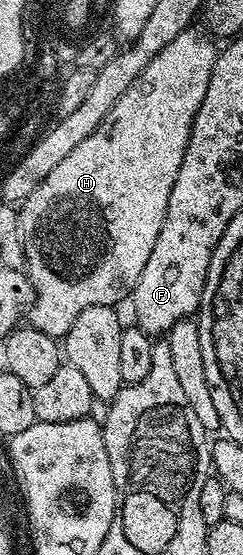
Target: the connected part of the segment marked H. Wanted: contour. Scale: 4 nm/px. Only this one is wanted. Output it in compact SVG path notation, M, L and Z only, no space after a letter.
M188 29L180 33L176 41L164 45L164 49L160 49L160 53L156 53L156 57L148 61L148 65L136 77L136 81L124 93L124 97L116 101L116 105L104 117L101 125L91 135L84 137L84 141L80 141L80 145L76 145L76 149L72 149L72 153L68 153L68 157L64 157L64 161L60 161L60 165L56 165L56 169L52 169L52 173L44 177L44 181L40 181L40 185L32 189L32 193L17 208L22 251L26 254L26 273L31 284L36 285L36 298L28 311L28 323L29 326L40 329L40 333L48 333L54 339L61 340L72 329L76 317L88 306L114 307L121 299L129 300L135 285L140 281L144 267L148 264L148 257L156 246L156 237L160 237L160 229L164 225L168 209L168 197L172 193L172 185L176 185L176 173L180 173L180 161L184 161L184 149L188 149L190 130L196 113L204 101L204 93L208 93L208 81L212 77L214 68L215 40L201 30L200 32L194 30Z

